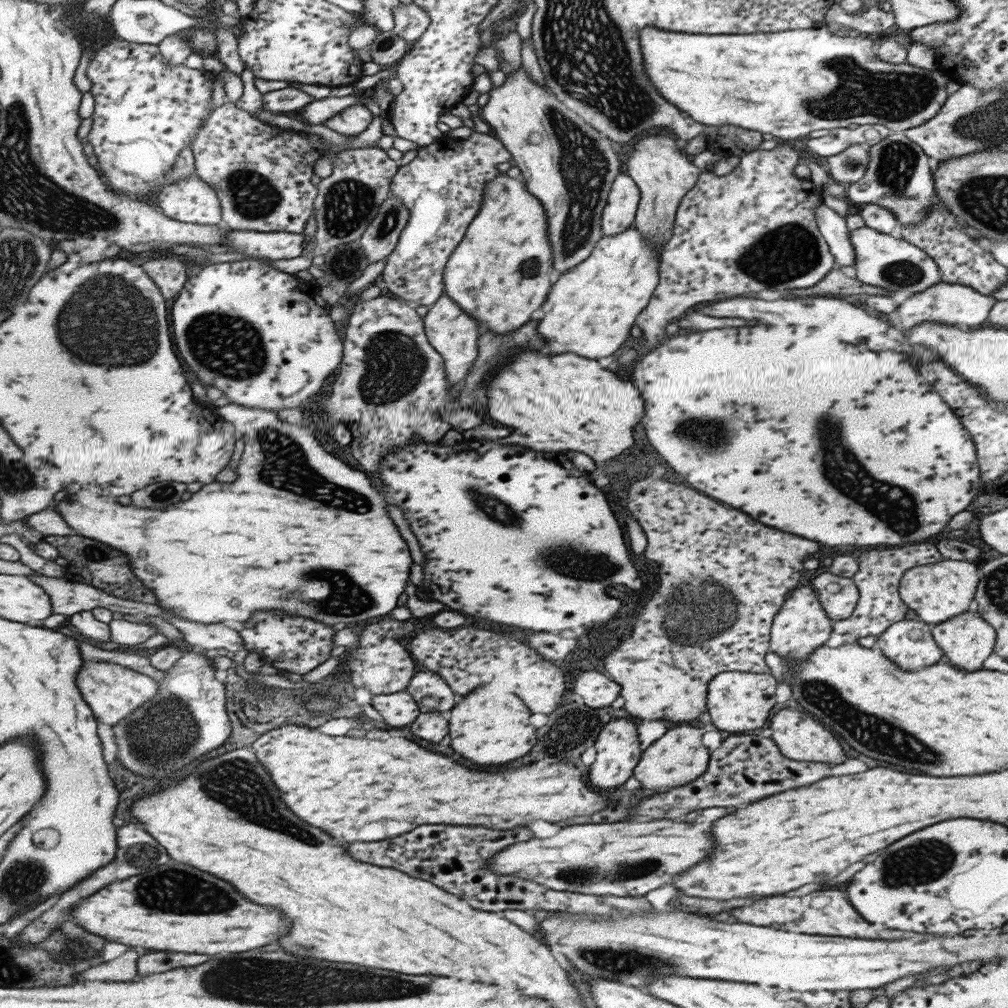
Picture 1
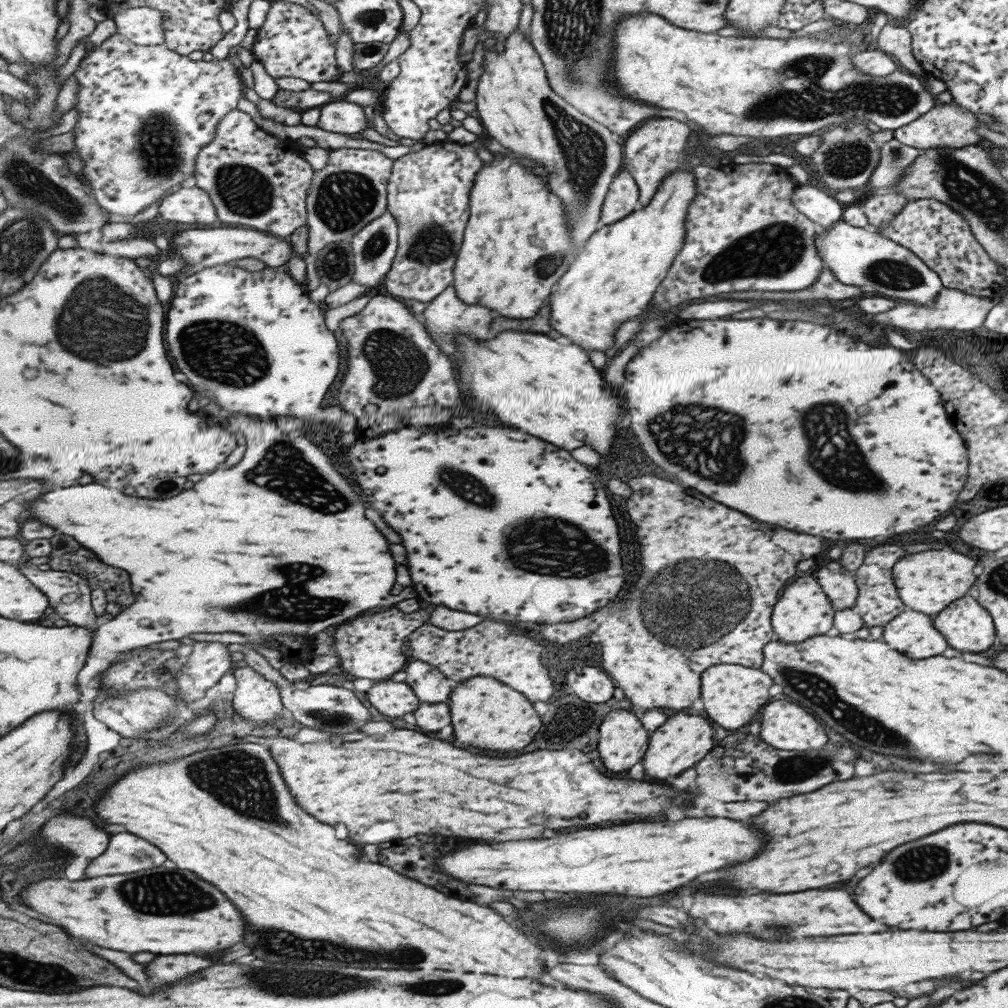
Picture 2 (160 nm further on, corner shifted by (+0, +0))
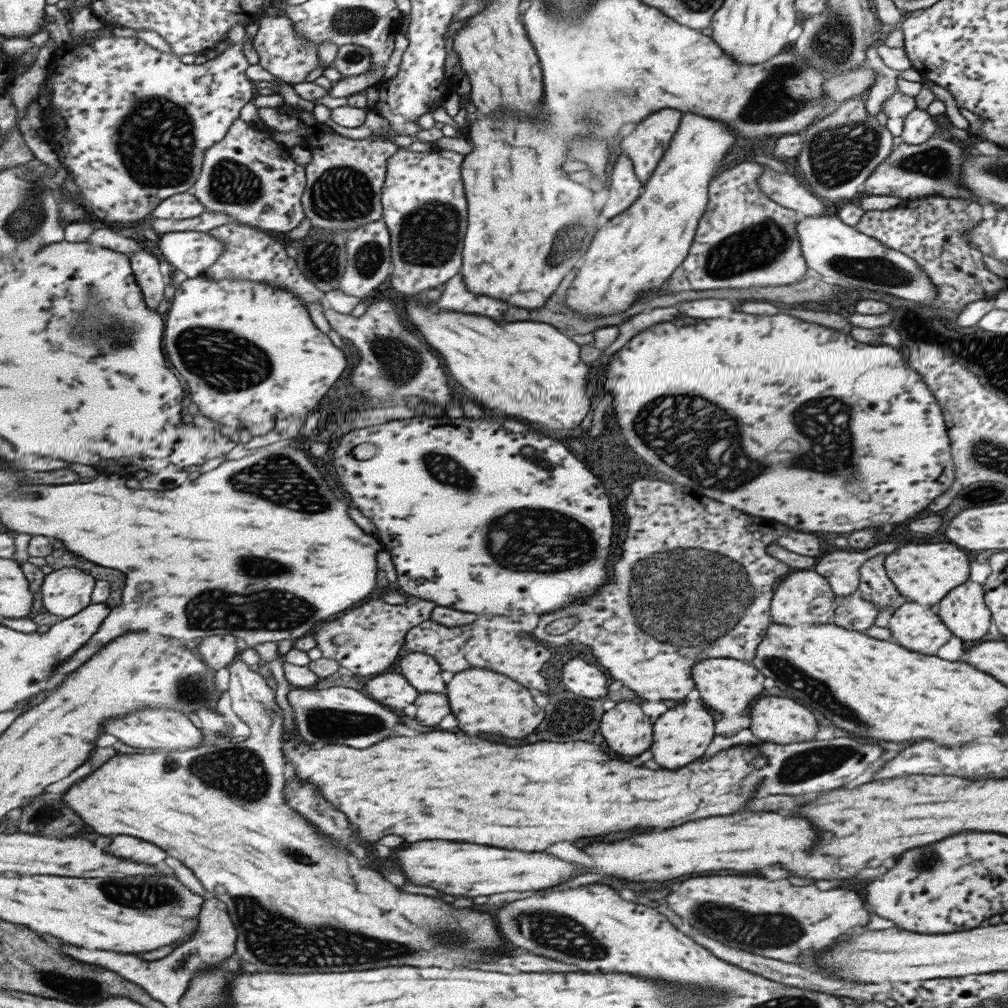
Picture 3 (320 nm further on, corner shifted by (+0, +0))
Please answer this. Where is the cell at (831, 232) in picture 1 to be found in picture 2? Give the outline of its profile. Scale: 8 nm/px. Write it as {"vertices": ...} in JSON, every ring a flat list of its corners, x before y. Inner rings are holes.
{"vertices":[[808,183,795,187,791,193,790,201,821,231,827,230,829,226,842,217,841,204,821,190,811,187]]}

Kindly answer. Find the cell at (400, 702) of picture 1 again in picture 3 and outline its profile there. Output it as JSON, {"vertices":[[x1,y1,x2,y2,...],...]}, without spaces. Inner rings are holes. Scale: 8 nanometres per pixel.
{"vertices":[[386,671,369,677,365,690,369,698,386,708,405,708,413,703,418,692,399,673]]}

